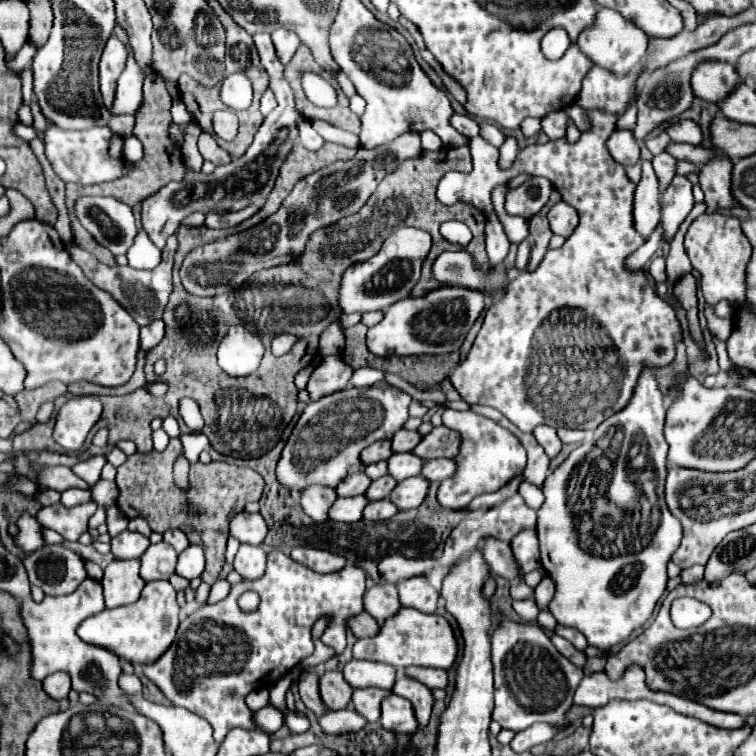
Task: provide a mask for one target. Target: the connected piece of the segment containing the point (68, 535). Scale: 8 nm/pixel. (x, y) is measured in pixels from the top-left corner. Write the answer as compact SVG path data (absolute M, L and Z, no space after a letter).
M92 501L76 507L64 507L62 503L56 503L50 507L42 507L36 513L36 519L42 527L54 529L66 541L78 541L78 537L88 529L88 519L94 515L96 507L98 505Z

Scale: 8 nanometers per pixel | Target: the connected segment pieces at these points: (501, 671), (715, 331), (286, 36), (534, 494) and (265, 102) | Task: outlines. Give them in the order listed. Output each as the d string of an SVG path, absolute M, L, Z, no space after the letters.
M506 617L500 619L492 633L492 663L496 687L492 719L498 721L502 729L518 733L534 723L566 725L566 711L572 705L574 691L582 681L584 671L556 651L542 627L536 623L516 623Z
M706 305L706 319L708 319L708 329L712 335L720 337L722 341L726 341L730 337L732 331L732 323L730 319L720 319L714 315L714 309L710 305Z
M280 27L272 33L272 41L276 45L276 51L278 51L278 57L282 63L288 63L294 57L296 49L300 47L298 35L290 29L284 29L284 27Z
M522 481L520 487L518 487L518 493L522 495L522 499L532 507L532 509L540 509L540 505L544 503L544 495L542 495L542 489L528 483L528 481Z
M268 89L268 91L262 95L262 99L260 99L260 111L262 111L262 115L266 117L274 107L276 107L276 97L274 97L272 89Z

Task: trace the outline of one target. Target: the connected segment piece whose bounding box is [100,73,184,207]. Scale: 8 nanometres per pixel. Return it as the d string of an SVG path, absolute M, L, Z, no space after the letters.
M148 73L146 79L144 79L144 103L142 103L140 111L136 113L136 127L134 127L134 135L144 145L144 159L136 165L136 169L128 171L122 179L116 179L112 183L102 185L100 187L102 195L110 195L110 197L134 207L136 203L142 203L146 197L150 197L158 191L156 183L170 183L170 181L182 181L184 179L182 153L180 153L178 147L174 147L174 143L170 143L170 139L166 135L166 127L168 127L168 123L172 123L170 107L172 107L172 97L166 91L162 77Z

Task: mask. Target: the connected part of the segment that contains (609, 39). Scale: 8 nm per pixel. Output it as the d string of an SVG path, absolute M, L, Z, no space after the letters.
M600 9L594 25L584 29L578 37L578 45L584 51L584 55L588 55L598 67L608 69L614 75L626 75L642 65L642 57L648 51L648 35L632 23L622 21L622 15L618 15L616 11Z

